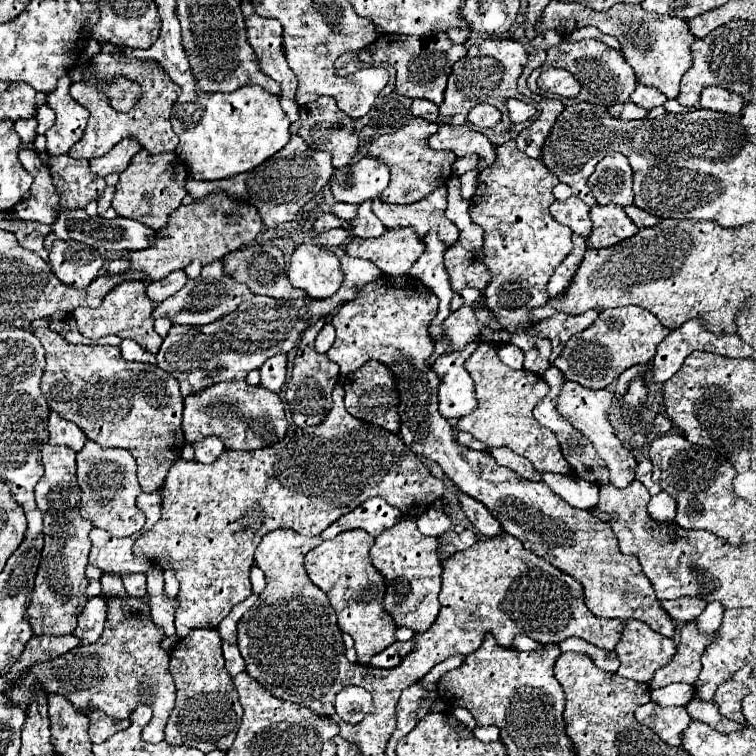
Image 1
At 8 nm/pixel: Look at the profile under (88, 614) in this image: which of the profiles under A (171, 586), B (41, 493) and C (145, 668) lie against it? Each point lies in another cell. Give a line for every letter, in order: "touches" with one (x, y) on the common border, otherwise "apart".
A: apart
B: touches (78, 615)
C: touches (104, 625)

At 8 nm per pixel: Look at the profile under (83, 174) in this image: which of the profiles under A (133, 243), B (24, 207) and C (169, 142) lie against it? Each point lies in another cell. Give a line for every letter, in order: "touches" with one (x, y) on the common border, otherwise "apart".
A: touches (70, 210)
B: touches (54, 188)
C: touches (77, 158)

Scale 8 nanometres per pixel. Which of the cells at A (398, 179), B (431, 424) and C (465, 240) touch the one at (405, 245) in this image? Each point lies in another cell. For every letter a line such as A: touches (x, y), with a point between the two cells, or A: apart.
A: apart
B: touches (396, 275)
C: apart

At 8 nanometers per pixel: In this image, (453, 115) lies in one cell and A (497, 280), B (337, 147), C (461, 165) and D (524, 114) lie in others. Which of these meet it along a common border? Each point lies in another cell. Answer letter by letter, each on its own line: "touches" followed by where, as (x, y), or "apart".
A: touches (506, 142)
B: apart
C: apart
D: touches (506, 109)

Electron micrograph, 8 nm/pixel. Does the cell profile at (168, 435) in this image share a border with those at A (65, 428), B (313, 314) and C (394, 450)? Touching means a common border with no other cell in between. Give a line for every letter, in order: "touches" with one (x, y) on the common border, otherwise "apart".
A: touches (72, 422)
B: touches (173, 377)
C: touches (167, 473)

